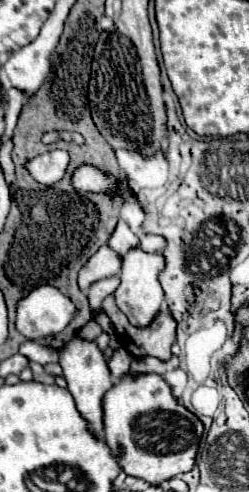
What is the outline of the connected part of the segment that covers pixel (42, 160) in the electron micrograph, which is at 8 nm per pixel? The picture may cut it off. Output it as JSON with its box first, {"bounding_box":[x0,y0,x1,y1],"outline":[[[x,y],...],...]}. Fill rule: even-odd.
{"bounding_box":[26,149,69,187],"outline":[[[55,149],[43,155],[37,155],[35,159],[29,159],[26,168],[38,183],[48,187],[63,178],[67,163],[69,163],[67,151]]]}

